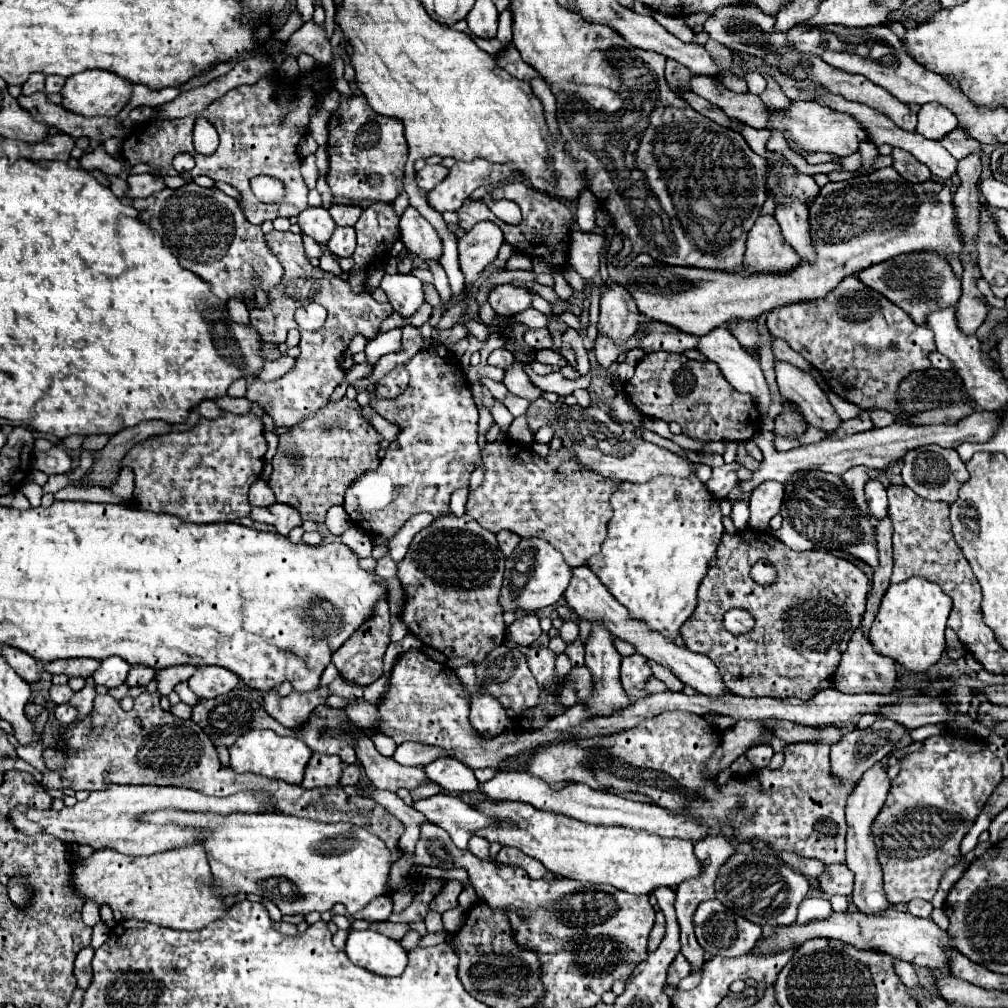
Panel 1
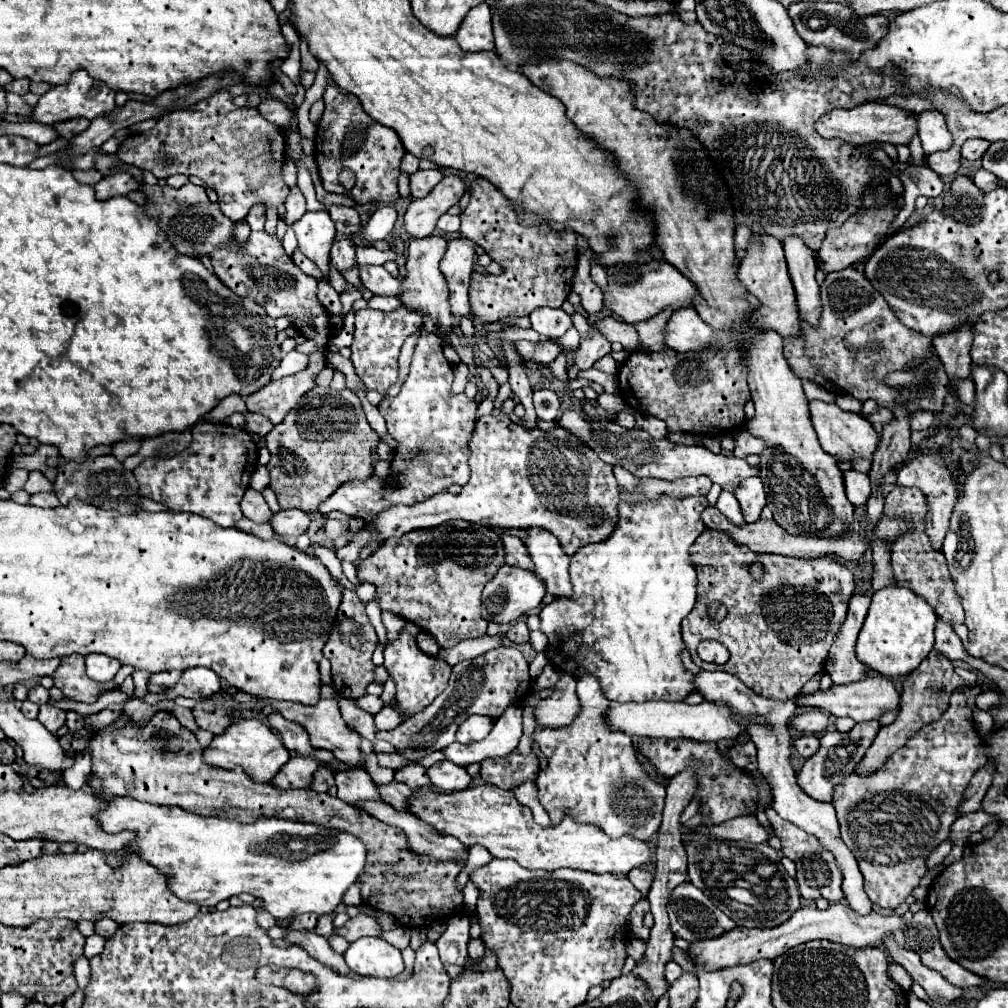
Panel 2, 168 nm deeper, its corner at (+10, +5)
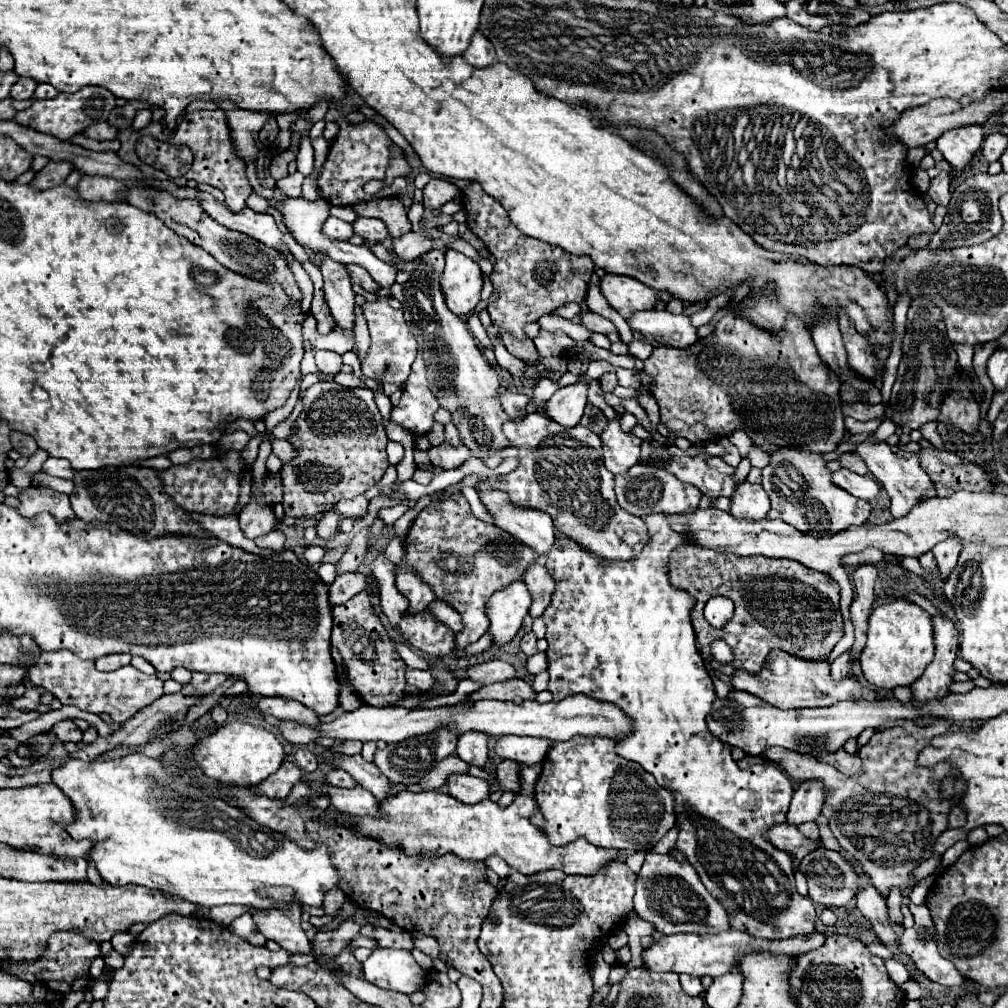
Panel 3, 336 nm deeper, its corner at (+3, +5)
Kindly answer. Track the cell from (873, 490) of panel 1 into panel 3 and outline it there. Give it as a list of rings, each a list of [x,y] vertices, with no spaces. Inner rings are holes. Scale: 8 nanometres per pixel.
[[[839,469],[833,473],[835,485],[843,487],[847,493],[851,493],[853,497],[865,499],[865,501],[873,501],[879,497],[879,483],[873,477],[861,477],[849,469]]]

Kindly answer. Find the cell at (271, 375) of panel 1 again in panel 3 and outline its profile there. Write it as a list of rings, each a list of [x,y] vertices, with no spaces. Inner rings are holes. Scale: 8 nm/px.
[[[315,351],[315,361],[319,373],[339,373],[341,371],[341,355],[333,351]]]

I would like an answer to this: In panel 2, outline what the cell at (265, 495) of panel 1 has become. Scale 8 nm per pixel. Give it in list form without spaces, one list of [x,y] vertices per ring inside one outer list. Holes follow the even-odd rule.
[[[248,489],[244,493],[244,497],[240,501],[240,509],[246,519],[256,521],[256,523],[268,523],[272,519],[272,511],[268,509],[264,497],[254,489]]]

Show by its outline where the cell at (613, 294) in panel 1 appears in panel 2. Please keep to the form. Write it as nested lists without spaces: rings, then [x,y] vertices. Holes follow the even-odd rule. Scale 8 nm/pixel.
[[[594,327],[594,335],[580,343],[580,347],[574,351],[574,363],[568,369],[568,379],[576,379],[580,371],[590,369],[598,359],[610,353],[610,343],[604,339],[604,335]]]

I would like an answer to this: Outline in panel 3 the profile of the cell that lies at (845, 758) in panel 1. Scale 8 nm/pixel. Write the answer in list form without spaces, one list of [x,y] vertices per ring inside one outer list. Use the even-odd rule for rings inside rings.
[[[815,779],[803,781],[793,795],[787,821],[793,825],[799,825],[803,821],[817,821],[821,815],[823,803],[825,803],[823,783]]]

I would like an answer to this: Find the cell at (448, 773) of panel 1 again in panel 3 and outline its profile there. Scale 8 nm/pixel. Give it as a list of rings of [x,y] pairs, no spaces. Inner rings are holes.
[[[455,773],[447,777],[447,791],[459,801],[479,803],[489,795],[489,783],[485,779],[467,773]]]

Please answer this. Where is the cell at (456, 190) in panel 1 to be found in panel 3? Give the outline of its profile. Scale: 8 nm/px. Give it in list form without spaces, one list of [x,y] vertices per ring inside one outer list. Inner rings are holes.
[[[411,231],[399,239],[393,239],[393,253],[397,255],[397,259],[403,259],[403,261],[419,259],[431,247],[433,247],[433,239],[417,231]]]

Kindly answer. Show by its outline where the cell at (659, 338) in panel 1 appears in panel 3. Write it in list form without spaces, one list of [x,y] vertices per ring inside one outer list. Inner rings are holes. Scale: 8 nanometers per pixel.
[[[587,311],[583,317],[581,317],[581,323],[589,329],[589,331],[597,331],[597,333],[603,333],[609,337],[609,341],[619,341],[619,333],[615,329],[611,329],[611,321],[597,315],[597,313],[591,313]]]

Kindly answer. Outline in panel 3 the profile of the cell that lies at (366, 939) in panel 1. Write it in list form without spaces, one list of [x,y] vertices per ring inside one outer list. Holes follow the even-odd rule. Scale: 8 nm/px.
[[[385,947],[371,951],[363,963],[363,975],[373,985],[381,985],[383,989],[393,989],[405,995],[421,991],[425,981],[425,969],[415,963],[409,951]]]

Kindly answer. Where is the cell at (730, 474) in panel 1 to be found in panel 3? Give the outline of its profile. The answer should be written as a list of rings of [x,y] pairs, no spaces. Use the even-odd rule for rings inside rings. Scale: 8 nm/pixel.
[[[637,463],[633,469],[627,471],[627,475],[615,477],[615,493],[619,499],[619,505],[627,509],[633,515],[645,517],[647,513],[691,513],[697,509],[703,493],[695,489],[695,485],[681,483],[677,477],[671,477],[667,471],[653,467],[653,465],[641,465]]]

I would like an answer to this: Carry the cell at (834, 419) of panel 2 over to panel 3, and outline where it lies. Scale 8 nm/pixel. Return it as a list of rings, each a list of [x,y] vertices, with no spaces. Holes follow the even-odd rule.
[[[875,433],[867,435],[865,441],[857,443],[851,453],[859,455],[865,461],[865,465],[871,471],[871,475],[889,493],[889,497],[891,497],[889,511],[891,511],[893,517],[903,517],[903,513],[907,513],[907,509],[911,509],[911,505],[917,505],[921,499],[927,499],[927,497],[933,497],[935,495],[935,487],[933,487],[931,479],[927,477],[927,473],[919,465],[919,453],[911,453],[909,457],[903,457],[899,453],[893,453],[891,451],[891,445],[887,441],[879,441],[875,437]]]

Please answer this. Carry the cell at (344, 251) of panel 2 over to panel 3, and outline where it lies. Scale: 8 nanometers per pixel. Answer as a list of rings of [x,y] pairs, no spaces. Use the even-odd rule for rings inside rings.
[[[347,265],[347,271],[349,271],[349,277],[351,277],[351,283],[357,283],[361,285],[365,291],[377,291],[379,285],[375,285],[375,281],[371,281],[371,275],[359,267],[359,265]]]

